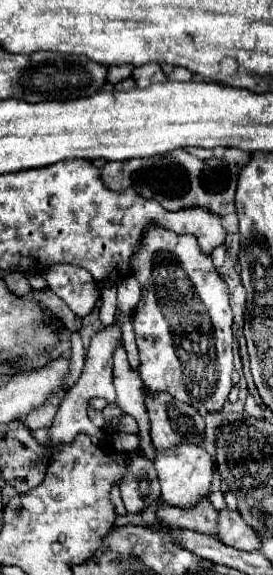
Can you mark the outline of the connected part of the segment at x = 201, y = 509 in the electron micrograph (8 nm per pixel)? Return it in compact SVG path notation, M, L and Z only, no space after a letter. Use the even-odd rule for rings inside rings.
M201 497L191 507L177 507L177 505L159 501L159 507L155 513L163 525L173 525L173 527L183 527L183 529L193 529L205 535L215 535L217 511L209 503L207 497Z

